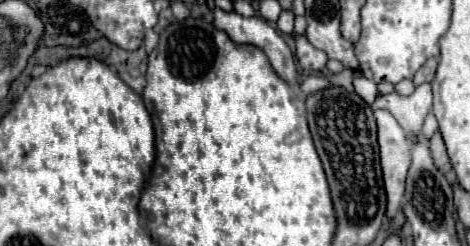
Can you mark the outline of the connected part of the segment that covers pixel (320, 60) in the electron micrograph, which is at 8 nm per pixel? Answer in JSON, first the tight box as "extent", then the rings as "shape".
{"extent":[297,36,327,72],"shape":[[[297,36],[297,60],[301,68],[311,72],[321,72],[327,64],[327,54],[319,48],[315,48],[305,36]]]}

